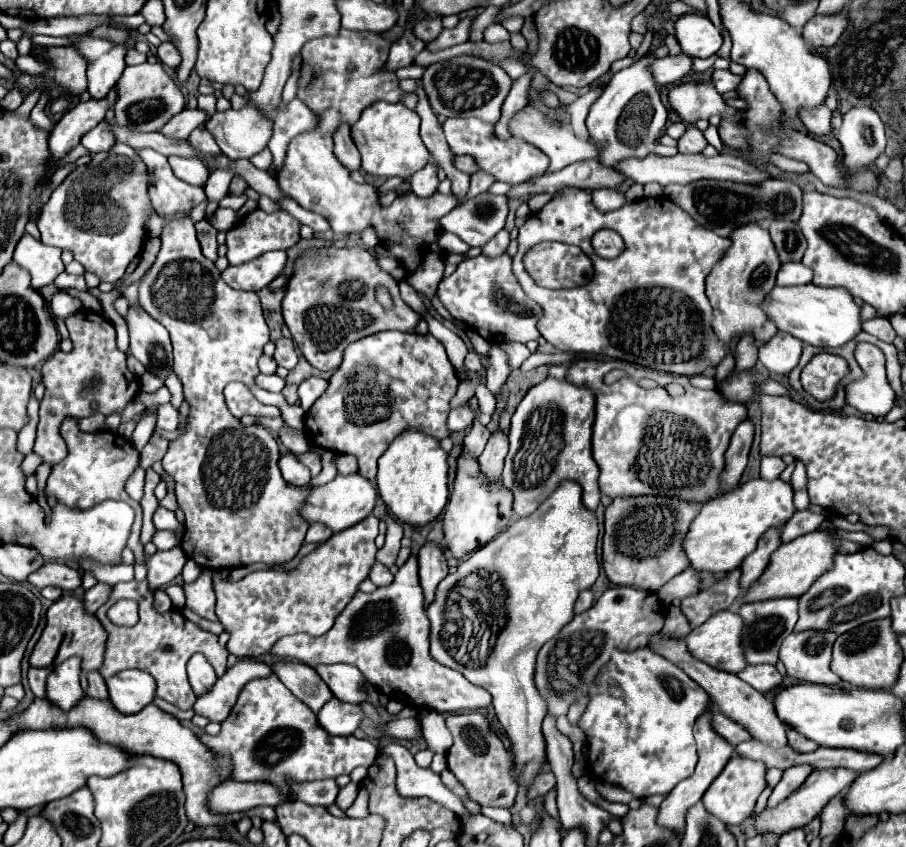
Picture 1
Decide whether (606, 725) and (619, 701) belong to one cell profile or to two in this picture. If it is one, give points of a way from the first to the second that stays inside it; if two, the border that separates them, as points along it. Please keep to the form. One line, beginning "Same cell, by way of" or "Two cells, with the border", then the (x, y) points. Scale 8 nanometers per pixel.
Same cell, by way of (603, 722)

